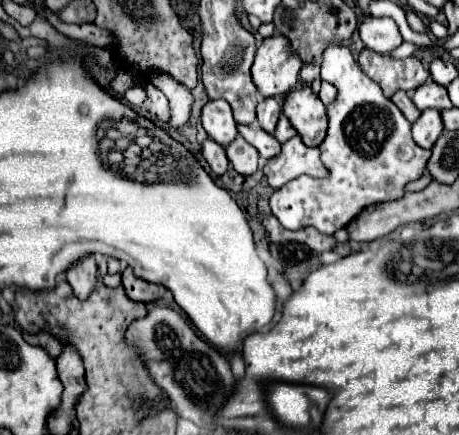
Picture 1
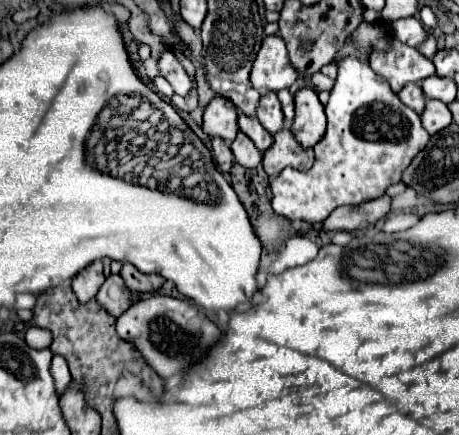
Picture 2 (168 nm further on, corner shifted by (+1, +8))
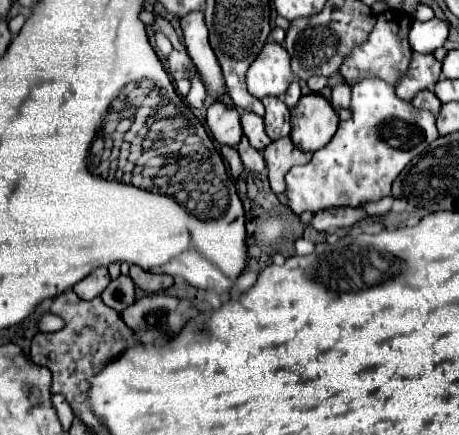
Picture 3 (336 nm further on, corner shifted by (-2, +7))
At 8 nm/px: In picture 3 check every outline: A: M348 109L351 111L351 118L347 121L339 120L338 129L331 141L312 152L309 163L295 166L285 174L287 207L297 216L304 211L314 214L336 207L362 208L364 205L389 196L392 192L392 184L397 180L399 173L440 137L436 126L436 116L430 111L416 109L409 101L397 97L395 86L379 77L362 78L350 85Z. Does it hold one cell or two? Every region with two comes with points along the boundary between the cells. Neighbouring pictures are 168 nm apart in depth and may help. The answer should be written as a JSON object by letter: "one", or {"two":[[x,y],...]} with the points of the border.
{"A":"one"}

